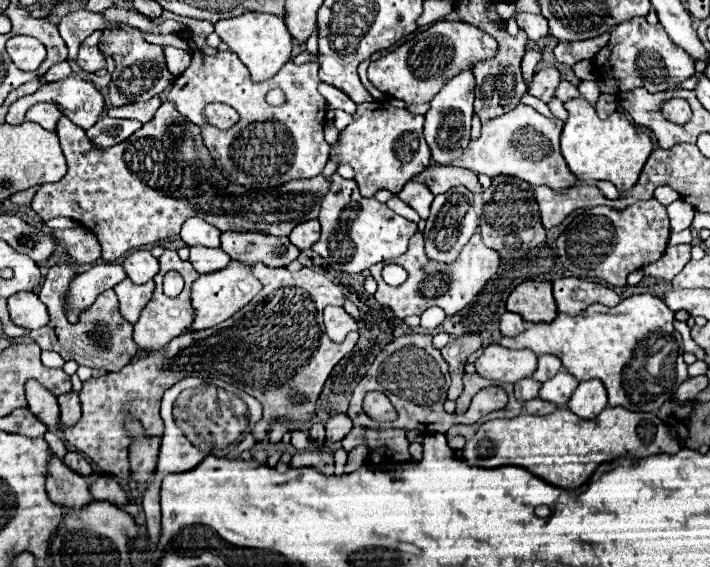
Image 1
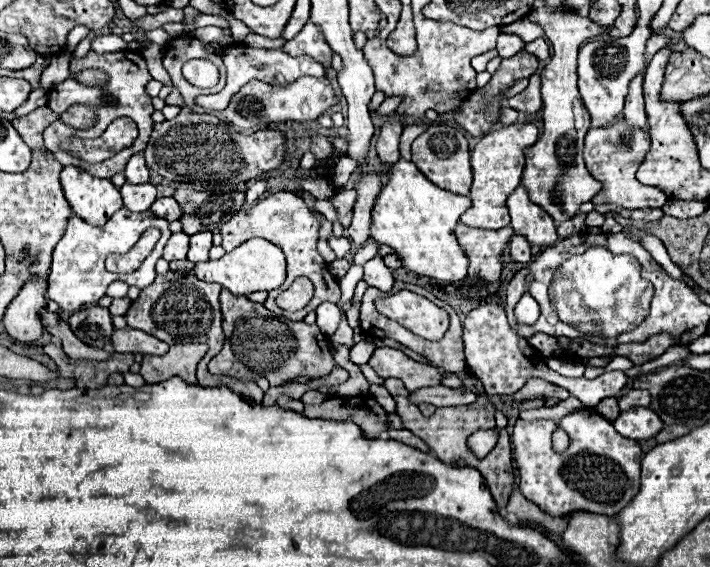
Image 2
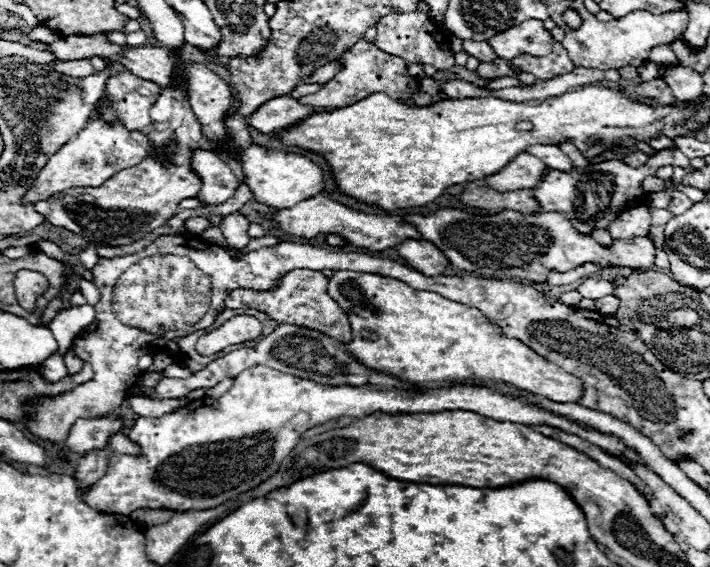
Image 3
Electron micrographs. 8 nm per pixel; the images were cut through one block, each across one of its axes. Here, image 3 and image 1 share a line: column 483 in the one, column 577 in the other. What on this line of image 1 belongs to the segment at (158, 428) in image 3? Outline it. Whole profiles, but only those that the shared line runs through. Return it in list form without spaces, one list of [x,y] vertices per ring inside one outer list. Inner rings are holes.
[[[600,380],[580,382],[572,394],[572,402],[568,400],[566,406],[568,408],[572,406],[570,410],[576,412],[576,416],[584,416],[586,420],[590,420],[592,416],[598,416],[608,406],[604,384]]]

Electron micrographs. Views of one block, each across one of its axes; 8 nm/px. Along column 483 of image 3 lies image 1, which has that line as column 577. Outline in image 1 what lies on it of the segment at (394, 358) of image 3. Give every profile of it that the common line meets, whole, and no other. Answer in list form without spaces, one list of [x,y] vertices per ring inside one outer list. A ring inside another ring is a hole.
[[[652,294],[630,296],[614,308],[594,304],[576,316],[558,312],[556,320],[550,324],[526,322],[522,334],[504,336],[502,340],[493,343],[504,344],[506,348],[532,348],[538,356],[554,354],[562,360],[562,366],[580,382],[598,378],[608,390],[610,406],[624,406],[634,412],[658,412],[658,408],[674,396],[678,386],[688,380],[686,364],[682,360],[682,340],[680,334],[674,334],[674,312],[664,304],[664,300]],[[656,354],[658,376],[648,372],[648,360]],[[636,358],[640,360],[638,366],[634,366]],[[628,386],[632,388],[632,396]],[[642,386],[644,390],[640,390]]]

